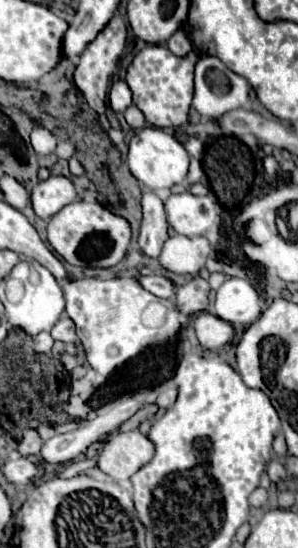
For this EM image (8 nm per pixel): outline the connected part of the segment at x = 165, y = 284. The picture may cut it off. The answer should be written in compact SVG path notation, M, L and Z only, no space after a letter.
M147 275L147 277L139 277L139 281L141 281L141 285L143 285L147 291L155 293L157 297L163 297L163 299L173 299L173 297L175 297L177 285L175 285L171 279L163 277L163 275Z

